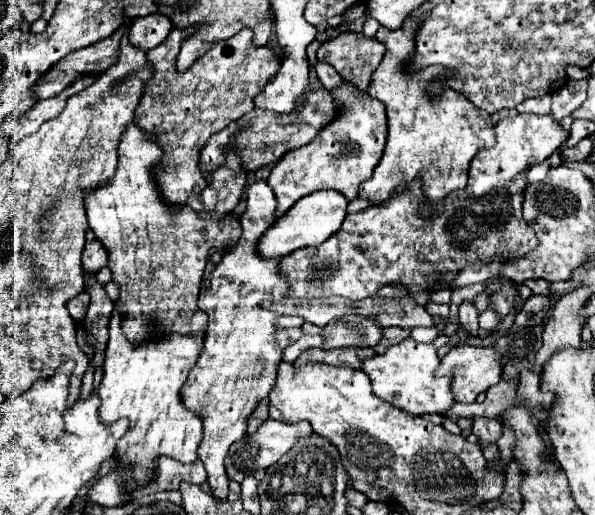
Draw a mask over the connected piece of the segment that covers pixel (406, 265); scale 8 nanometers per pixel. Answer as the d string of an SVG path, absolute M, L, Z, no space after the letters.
M518 113L516 117L504 117L494 125L494 131L496 145L478 151L470 163L468 187L464 191L456 191L456 195L448 195L444 207L434 207L434 215L430 219L418 215L416 207L424 203L424 197L420 195L420 187L410 183L402 195L394 195L388 199L388 203L368 207L356 215L348 215L340 231L336 231L336 235L332 235L322 245L302 247L296 249L296 253L284 257L284 271L288 271L288 281L292 283L288 297L340 295L352 301L360 301L364 297L372 297L382 285L390 283L418 285L426 291L450 289L454 275L472 261L500 255L520 257L530 251L530 247L536 247L536 235L522 219L522 199L526 187L524 175L528 167L546 161L568 139L568 133L558 121L554 121L552 113Z

